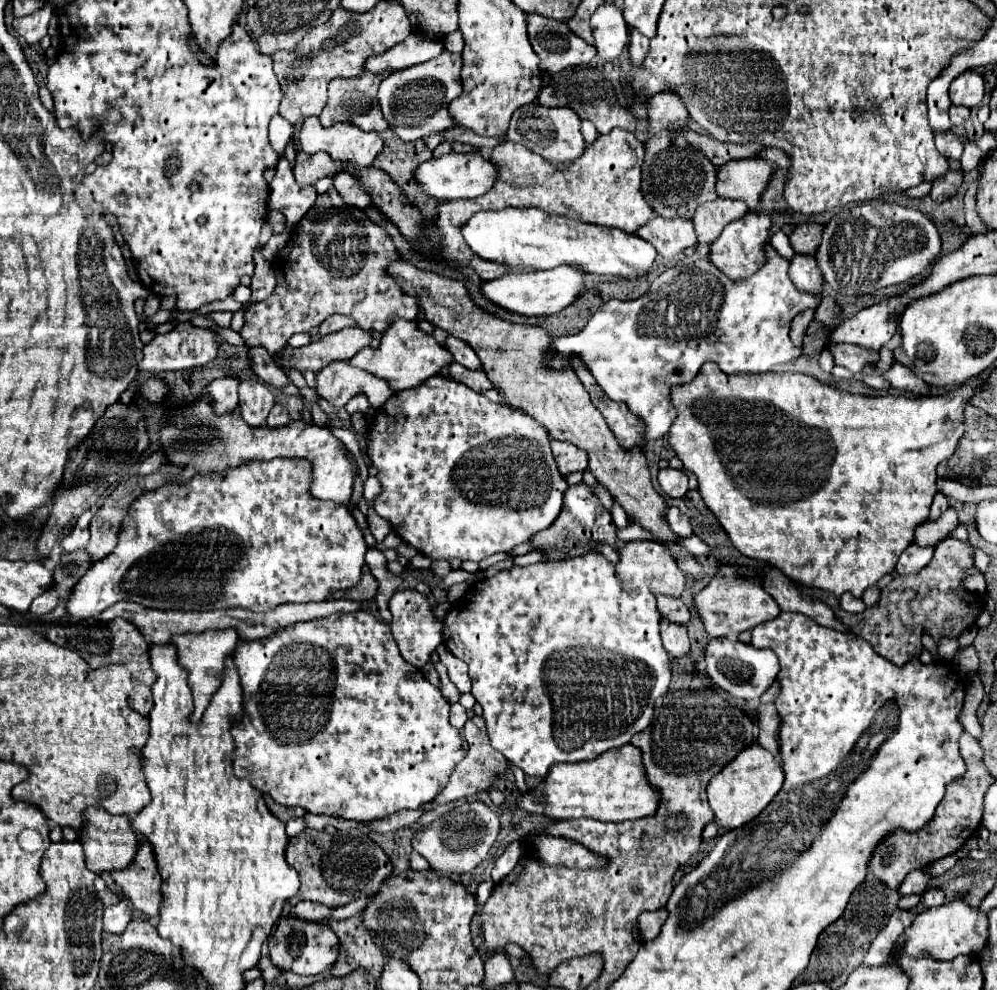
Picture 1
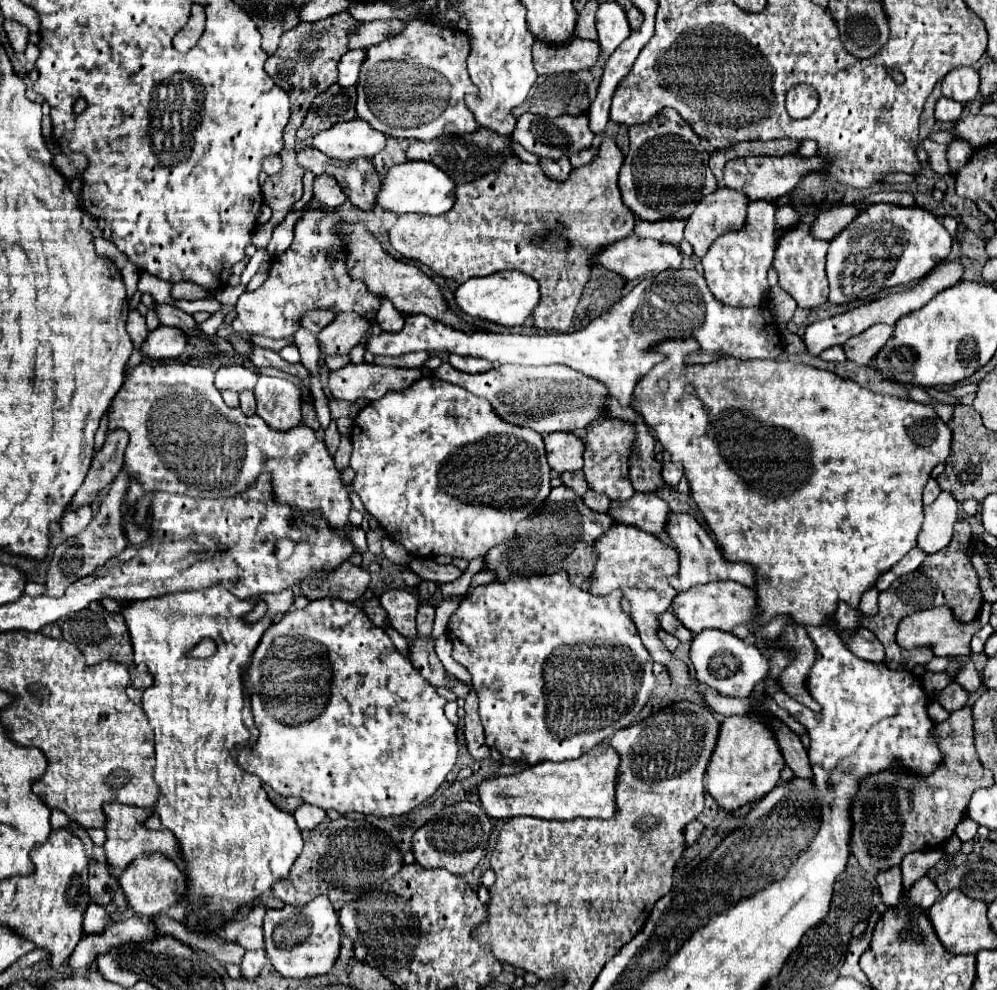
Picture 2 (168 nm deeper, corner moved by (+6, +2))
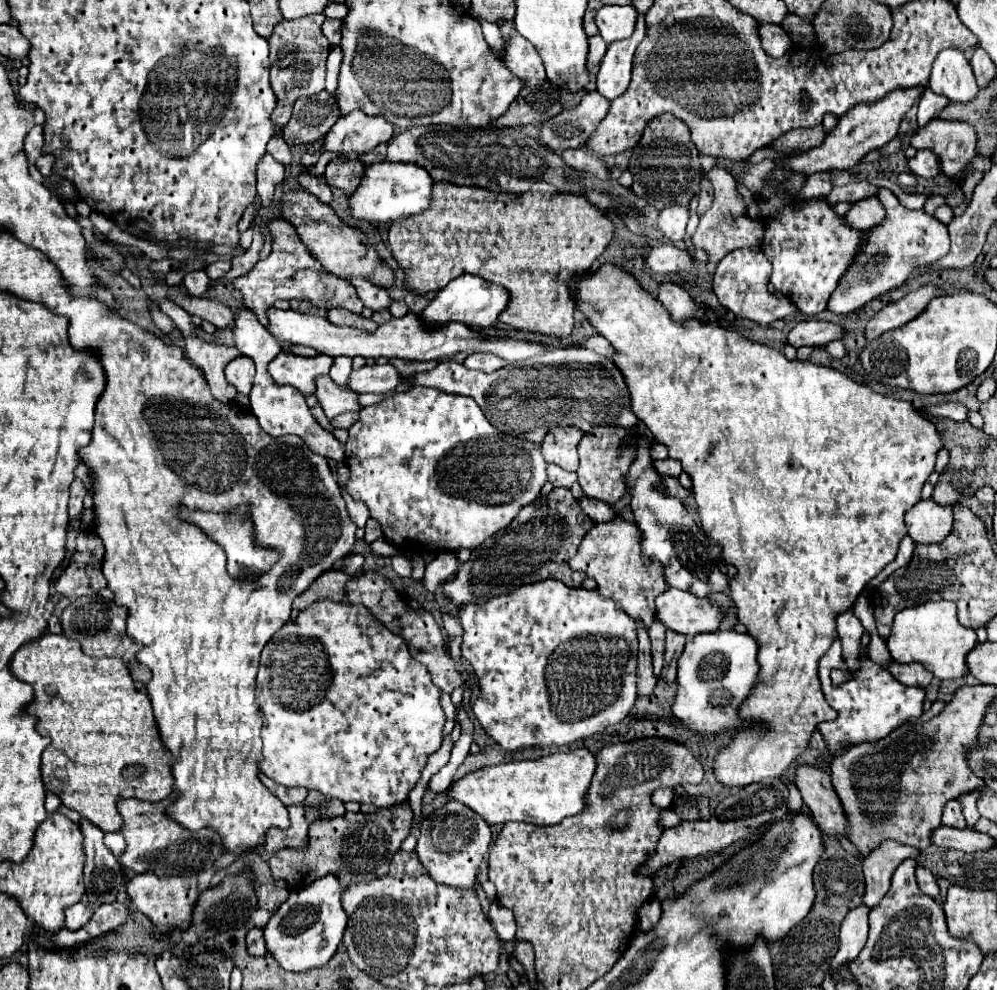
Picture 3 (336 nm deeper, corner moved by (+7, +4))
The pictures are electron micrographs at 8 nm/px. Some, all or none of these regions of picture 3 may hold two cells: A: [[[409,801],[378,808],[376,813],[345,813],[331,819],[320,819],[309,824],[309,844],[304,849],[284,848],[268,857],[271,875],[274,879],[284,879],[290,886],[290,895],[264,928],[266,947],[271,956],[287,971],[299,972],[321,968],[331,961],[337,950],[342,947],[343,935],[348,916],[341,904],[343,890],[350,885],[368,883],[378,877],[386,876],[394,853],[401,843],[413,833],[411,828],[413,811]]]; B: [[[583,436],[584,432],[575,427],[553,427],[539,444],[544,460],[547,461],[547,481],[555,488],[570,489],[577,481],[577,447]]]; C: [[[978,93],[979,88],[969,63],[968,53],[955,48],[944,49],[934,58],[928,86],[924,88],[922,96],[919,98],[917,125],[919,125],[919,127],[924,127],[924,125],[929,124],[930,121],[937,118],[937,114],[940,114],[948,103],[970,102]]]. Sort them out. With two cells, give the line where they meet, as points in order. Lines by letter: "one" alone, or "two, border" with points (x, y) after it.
A: two, border (343, 889), (338, 879), (329, 873), (320, 876), (297, 890), (291, 891)
B: two, border (547, 464), (549, 462), (555, 463), (566, 470), (574, 472)
C: two, border (926, 86), (939, 94), (951, 101)

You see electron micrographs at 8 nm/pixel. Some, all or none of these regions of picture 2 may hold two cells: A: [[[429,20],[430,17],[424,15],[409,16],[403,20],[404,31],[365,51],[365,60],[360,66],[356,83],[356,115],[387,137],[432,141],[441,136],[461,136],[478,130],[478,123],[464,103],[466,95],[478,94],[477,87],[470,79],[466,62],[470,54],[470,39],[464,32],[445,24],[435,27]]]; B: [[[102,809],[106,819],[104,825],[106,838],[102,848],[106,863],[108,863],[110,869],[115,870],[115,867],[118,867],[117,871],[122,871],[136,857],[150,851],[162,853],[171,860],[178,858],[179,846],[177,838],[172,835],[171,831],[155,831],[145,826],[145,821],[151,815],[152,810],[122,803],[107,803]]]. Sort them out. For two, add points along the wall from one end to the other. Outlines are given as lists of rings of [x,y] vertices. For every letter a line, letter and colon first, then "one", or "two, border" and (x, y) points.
A: one
B: one

